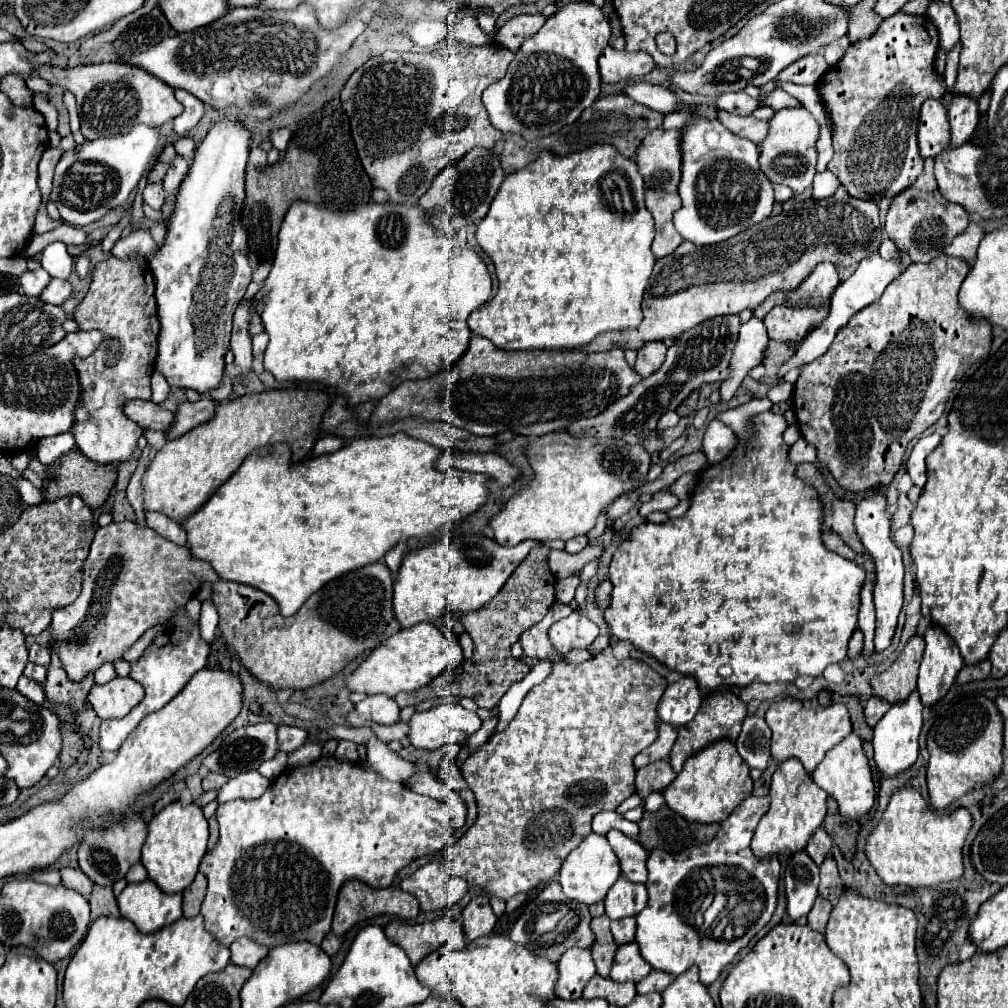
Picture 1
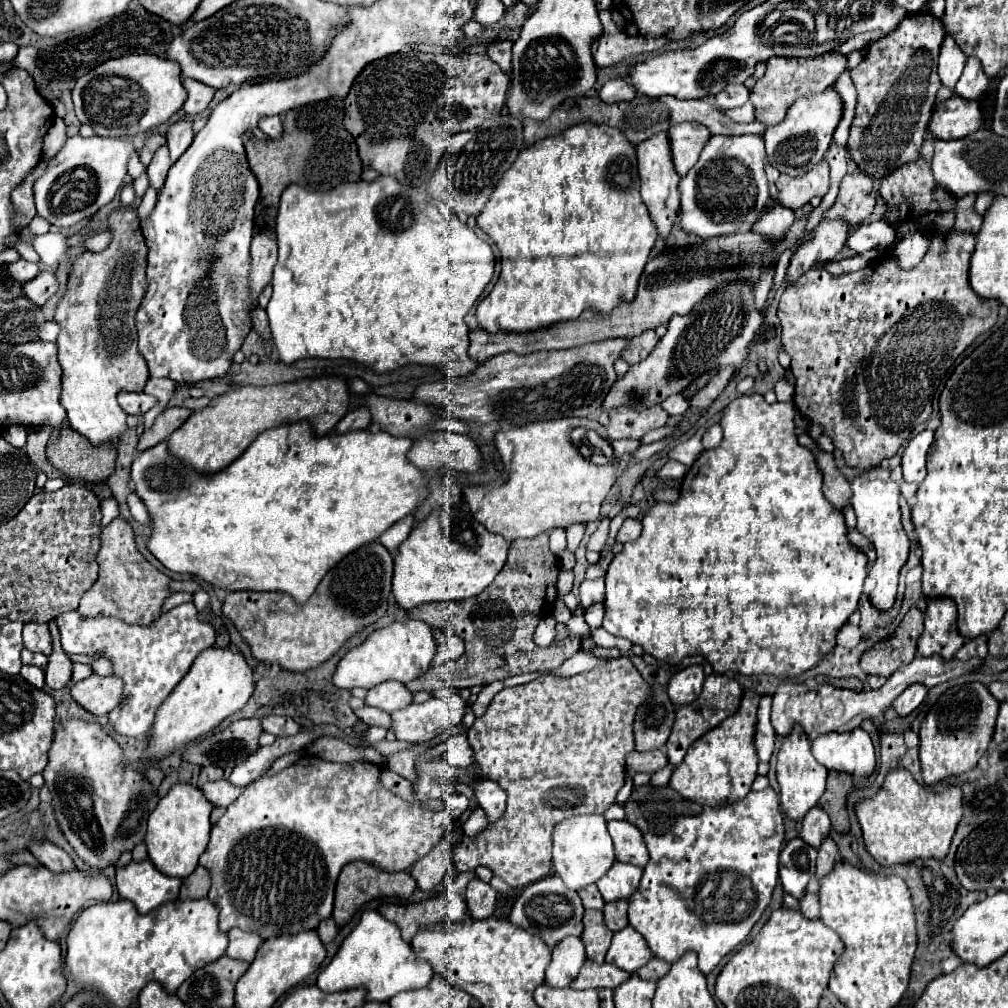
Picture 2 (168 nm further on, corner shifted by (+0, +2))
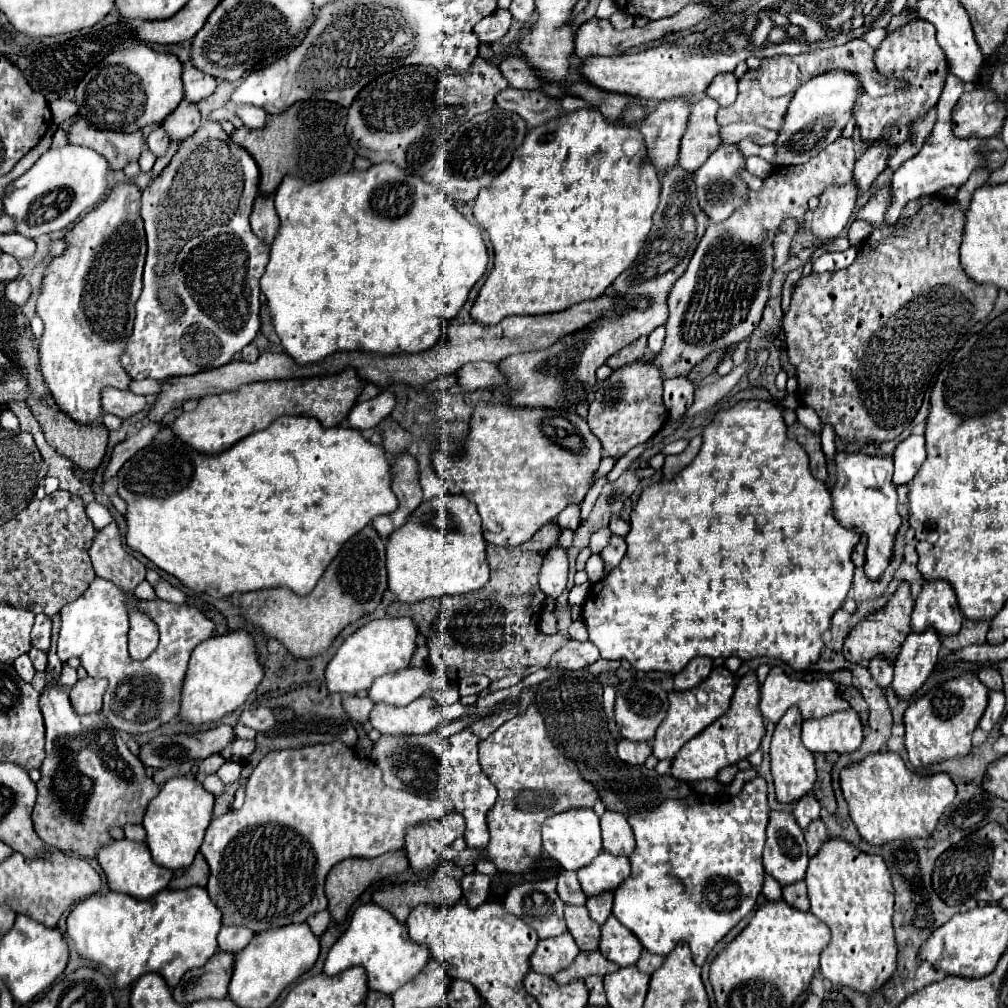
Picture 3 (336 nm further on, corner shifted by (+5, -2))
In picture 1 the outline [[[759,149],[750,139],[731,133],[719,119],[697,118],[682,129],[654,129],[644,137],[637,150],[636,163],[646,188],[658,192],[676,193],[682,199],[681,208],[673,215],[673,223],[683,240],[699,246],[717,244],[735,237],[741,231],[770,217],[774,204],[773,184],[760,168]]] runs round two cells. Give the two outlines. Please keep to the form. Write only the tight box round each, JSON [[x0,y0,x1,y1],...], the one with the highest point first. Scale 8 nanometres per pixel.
[[672,118,774,246],[636,129,682,193]]

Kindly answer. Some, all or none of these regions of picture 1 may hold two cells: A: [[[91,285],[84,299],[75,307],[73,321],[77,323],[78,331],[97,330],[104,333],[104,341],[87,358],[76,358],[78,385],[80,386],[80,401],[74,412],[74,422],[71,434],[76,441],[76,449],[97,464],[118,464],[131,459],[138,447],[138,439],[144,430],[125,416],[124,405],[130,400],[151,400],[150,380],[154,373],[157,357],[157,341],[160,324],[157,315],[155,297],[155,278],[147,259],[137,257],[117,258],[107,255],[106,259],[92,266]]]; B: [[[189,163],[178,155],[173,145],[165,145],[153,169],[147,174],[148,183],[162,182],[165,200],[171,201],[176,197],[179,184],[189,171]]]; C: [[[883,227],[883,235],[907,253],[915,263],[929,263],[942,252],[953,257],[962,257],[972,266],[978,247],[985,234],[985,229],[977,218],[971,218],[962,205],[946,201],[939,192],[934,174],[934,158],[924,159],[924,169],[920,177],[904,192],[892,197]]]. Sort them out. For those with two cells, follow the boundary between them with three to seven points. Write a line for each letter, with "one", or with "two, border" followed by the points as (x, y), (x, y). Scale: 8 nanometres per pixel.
A: one
B: two, border (177, 155), (168, 165), (162, 182)
C: two, border (971, 218), (964, 230), (950, 242), (944, 251)

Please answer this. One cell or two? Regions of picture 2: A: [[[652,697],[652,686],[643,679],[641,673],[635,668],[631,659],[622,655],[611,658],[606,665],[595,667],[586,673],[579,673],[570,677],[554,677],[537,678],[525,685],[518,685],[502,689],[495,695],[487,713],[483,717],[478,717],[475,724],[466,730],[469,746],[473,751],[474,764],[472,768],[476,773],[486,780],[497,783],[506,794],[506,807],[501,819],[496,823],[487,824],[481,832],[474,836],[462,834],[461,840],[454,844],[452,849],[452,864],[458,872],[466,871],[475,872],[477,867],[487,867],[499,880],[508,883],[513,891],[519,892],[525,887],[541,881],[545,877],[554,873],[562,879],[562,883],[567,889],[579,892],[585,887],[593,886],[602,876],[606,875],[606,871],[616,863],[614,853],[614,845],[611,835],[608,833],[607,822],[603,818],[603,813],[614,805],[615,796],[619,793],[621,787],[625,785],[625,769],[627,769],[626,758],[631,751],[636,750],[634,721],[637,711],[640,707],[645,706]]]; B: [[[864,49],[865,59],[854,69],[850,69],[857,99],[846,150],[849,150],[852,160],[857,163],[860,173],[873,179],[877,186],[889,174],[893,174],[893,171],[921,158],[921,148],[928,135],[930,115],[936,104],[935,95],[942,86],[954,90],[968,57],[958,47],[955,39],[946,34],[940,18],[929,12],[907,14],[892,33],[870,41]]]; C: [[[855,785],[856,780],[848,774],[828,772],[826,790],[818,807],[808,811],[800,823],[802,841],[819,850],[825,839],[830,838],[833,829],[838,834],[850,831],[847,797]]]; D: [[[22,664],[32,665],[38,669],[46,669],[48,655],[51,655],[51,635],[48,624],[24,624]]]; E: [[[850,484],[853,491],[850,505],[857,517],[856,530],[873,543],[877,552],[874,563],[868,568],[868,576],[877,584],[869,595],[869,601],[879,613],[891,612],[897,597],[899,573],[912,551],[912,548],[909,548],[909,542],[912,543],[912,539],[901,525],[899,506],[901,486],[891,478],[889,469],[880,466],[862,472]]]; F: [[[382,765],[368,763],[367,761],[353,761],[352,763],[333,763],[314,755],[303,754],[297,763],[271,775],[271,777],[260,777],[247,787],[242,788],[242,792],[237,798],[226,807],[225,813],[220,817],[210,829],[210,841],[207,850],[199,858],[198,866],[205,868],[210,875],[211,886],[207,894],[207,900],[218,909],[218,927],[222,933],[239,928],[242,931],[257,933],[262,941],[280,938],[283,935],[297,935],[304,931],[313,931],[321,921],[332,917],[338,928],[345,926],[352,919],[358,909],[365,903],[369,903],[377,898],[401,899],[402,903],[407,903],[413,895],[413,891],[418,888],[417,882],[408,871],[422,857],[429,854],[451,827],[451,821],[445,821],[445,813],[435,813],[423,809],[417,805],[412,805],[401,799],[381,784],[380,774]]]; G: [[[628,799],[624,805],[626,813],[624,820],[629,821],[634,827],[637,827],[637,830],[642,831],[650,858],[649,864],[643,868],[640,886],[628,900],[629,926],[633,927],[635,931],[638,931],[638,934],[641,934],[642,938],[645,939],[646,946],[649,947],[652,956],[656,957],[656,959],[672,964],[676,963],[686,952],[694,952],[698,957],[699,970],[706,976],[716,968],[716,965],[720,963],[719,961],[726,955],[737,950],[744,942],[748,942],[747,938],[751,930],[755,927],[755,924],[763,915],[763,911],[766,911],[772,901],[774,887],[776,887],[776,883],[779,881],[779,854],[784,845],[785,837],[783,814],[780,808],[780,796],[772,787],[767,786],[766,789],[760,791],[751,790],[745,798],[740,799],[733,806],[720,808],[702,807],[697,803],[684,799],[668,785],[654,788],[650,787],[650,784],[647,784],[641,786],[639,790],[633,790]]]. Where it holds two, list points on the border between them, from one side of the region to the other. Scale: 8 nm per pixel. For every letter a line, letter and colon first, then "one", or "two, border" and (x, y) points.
A: two, border (601, 814), (577, 813), (562, 821), (552, 831), (551, 867), (553, 872)
B: two, border (946, 34), (940, 45), (937, 58), (937, 73), (942, 85)
C: two, border (818, 805), (829, 817), (833, 828)
D: two, border (24, 648), (34, 652), (42, 652), (47, 656)
E: one
F: two, border (407, 872), (382, 870), (365, 860), (347, 863), (340, 870), (336, 880), (332, 916)
G: two, border (702, 807), (701, 811), (696, 815), (678, 817), (664, 833), (646, 832), (644, 834)

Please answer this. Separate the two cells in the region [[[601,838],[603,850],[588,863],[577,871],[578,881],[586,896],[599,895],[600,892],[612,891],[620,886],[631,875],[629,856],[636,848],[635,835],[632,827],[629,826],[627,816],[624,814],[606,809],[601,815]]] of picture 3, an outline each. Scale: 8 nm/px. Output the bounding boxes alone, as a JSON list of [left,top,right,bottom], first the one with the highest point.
[[599,809,636,857],[577,850,631,896]]

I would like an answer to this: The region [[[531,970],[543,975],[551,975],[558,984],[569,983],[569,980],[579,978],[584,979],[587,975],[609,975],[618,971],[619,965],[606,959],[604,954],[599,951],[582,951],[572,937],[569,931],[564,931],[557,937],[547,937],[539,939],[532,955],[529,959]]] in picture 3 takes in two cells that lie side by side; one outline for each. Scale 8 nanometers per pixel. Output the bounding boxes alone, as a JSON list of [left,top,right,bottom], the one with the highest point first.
[[530,931,581,978],[553,951,619,984]]

